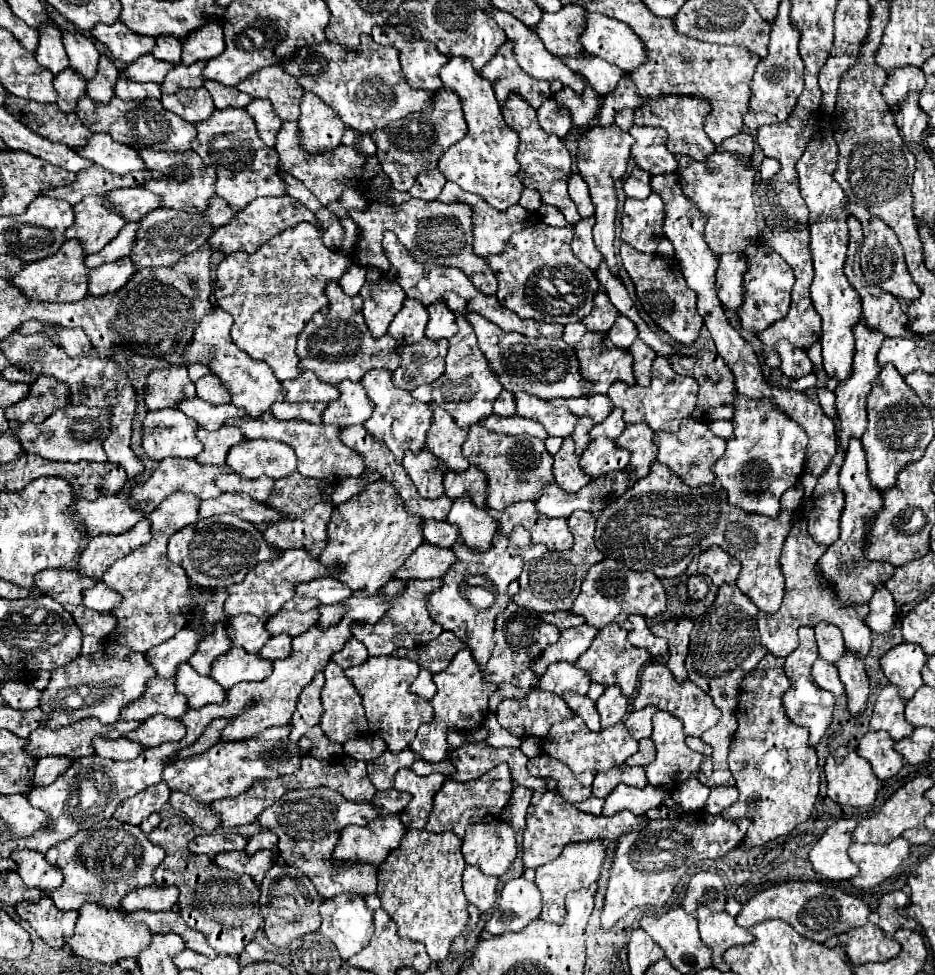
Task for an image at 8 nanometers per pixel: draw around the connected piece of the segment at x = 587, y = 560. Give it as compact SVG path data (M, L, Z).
M582 510L574 512L568 518L568 526L570 532L574 534L574 546L566 552L548 552L544 558L530 560L518 578L520 592L512 598L514 604L520 604L522 608L530 608L536 612L558 612L558 610L568 612L572 608L572 602L580 592L588 568L598 564L602 560L602 554L594 544L596 518L590 512L582 512Z

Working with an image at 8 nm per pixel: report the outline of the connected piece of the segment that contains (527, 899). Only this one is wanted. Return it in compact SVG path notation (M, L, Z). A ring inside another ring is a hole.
M526 878L508 880L500 892L498 910L484 924L484 930L492 936L504 932L520 932L526 924L540 916L540 892L534 882Z

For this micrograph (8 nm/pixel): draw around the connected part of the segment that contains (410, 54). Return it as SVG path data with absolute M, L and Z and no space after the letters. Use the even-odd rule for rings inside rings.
M408 24L384 26L384 28L374 28L374 32L370 32L370 34L380 46L392 46L398 50L402 72L412 88L424 88L424 90L442 88L442 80L438 78L438 72L448 62L448 58L442 56L442 52L438 52L438 48L434 48L434 44L430 44L428 40L422 40L422 36L418 36L418 30L414 26L408 26Z

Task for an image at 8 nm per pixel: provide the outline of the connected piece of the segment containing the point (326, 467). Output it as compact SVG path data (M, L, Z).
M266 412L266 416L262 420L242 416L242 418L228 420L226 424L238 426L248 440L272 438L272 440L280 440L280 442L292 446L298 456L298 472L308 478L318 478L318 480L326 480L326 482L336 484L348 476L360 476L366 468L364 460L358 452L354 452L352 448L346 448L346 444L338 442L340 428L330 428L326 424L320 424L320 426L306 424L304 420L278 420L272 412Z

